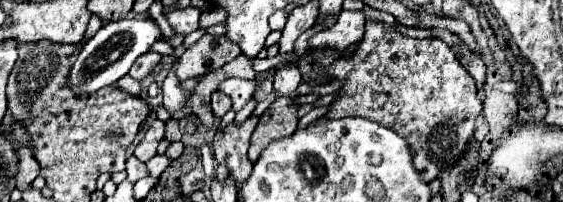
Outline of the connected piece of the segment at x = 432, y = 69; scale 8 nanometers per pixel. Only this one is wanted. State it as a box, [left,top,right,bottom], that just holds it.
[323,20,483,182]

